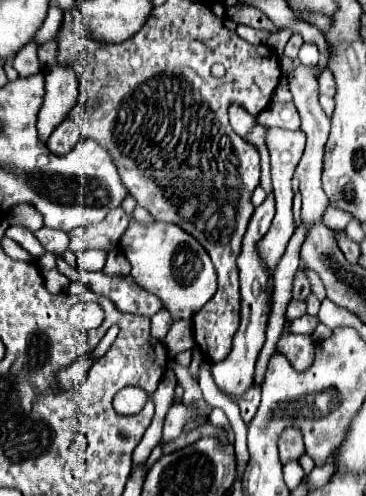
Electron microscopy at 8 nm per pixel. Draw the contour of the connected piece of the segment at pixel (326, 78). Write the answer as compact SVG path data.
M326 69L326 71L324 71L320 77L318 77L318 89L320 89L320 93L334 97L334 93L336 93L336 85L334 85L332 73L330 73L328 69Z

